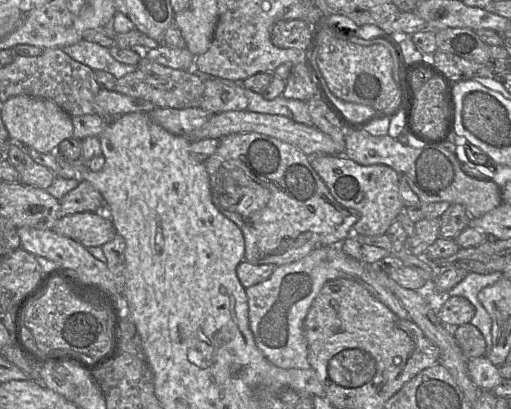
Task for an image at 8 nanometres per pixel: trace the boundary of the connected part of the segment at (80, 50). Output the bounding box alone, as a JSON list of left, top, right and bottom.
[61,40,135,79]

